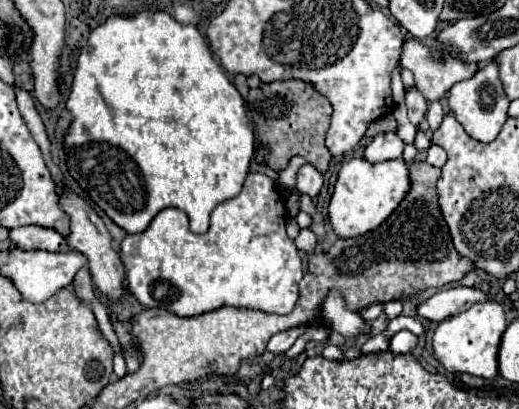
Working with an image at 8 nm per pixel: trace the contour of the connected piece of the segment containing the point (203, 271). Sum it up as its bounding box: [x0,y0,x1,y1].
[121,174,303,316]

